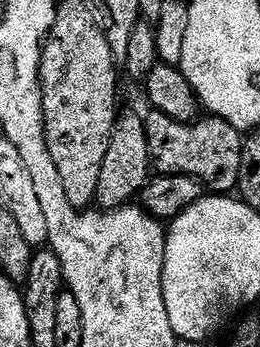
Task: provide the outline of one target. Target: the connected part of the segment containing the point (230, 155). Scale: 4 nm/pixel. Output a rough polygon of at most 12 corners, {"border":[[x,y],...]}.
{"border":[[145,116],[158,175],[230,193],[243,132],[217,117]]}

